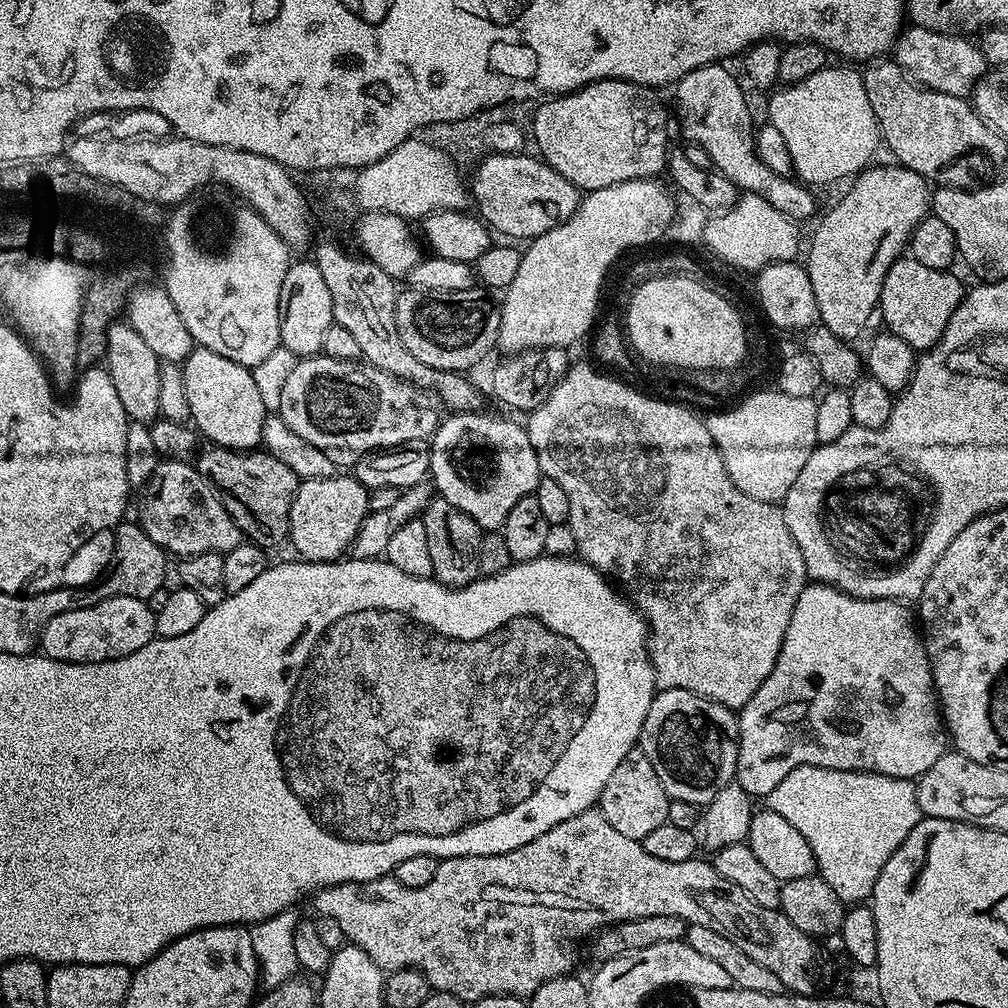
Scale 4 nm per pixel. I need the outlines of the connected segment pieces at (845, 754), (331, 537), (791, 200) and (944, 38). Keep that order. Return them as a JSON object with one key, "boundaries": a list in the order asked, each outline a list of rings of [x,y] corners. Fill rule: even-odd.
{"boundaries":[[[[809,582],[804,585],[802,594],[798,594],[798,602],[794,606],[794,614],[790,614],[790,626],[786,626],[786,638],[782,642],[782,650],[778,654],[778,662],[774,662],[774,670],[770,670],[770,678],[754,690],[754,698],[739,709],[740,741],[738,742],[738,762],[736,763],[735,783],[742,786],[754,798],[766,798],[798,766],[822,766],[830,770],[843,772],[877,772],[895,780],[915,781],[949,747],[950,740],[946,735],[946,725],[940,711],[940,701],[936,694],[936,686],[932,682],[932,667],[928,661],[928,651],[924,649],[924,637],[918,627],[917,617],[908,609],[907,603],[899,600],[863,600],[854,598],[842,590],[830,587],[829,584]]],[[[333,474],[321,480],[305,480],[294,494],[290,514],[286,521],[286,536],[296,547],[295,555],[301,560],[310,560],[313,564],[323,564],[341,559],[351,549],[354,538],[368,517],[370,511],[369,489],[357,482],[355,475],[339,476]]],[[[720,62],[707,64],[690,70],[690,74],[676,81],[676,116],[684,131],[683,139],[702,146],[702,150],[710,154],[712,168],[735,184],[741,193],[760,196],[774,206],[777,214],[793,222],[810,219],[816,212],[816,196],[812,193],[815,191],[795,179],[774,174],[774,170],[762,162],[756,152],[752,112],[740,89],[741,81],[736,81],[724,67]]],[[[908,26],[895,41],[894,59],[917,84],[942,94],[968,98],[973,95],[976,83],[986,71],[984,55],[973,41],[971,44],[968,40],[971,39],[960,34],[931,32],[928,28]]]]}

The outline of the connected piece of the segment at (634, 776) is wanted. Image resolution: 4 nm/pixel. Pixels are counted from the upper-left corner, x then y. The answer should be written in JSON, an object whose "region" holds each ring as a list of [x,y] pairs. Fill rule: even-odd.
{"region":[[[633,750],[622,758],[622,762],[618,762],[614,774],[610,774],[610,782],[606,782],[598,801],[598,811],[604,815],[606,822],[610,822],[610,826],[614,826],[614,830],[618,830],[618,834],[642,842],[650,830],[669,823],[668,804],[670,798],[658,774],[654,774],[650,758],[646,758],[644,752]]]}

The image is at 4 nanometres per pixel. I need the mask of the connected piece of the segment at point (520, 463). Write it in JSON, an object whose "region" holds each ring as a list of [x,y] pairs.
{"region":[[[483,411],[457,412],[441,419],[440,427],[430,437],[430,480],[438,491],[439,499],[458,506],[481,530],[500,530],[506,522],[506,514],[521,498],[533,495],[541,478],[534,446],[530,446],[527,427],[515,424],[504,416],[483,416]]]}

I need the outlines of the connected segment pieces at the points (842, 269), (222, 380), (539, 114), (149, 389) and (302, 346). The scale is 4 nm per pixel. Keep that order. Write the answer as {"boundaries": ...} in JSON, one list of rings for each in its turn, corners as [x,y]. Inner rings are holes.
{"boundaries":[[[[889,162],[885,168],[876,168],[877,166],[869,166],[859,173],[847,185],[848,193],[829,210],[824,216],[824,221],[816,228],[816,233],[812,236],[812,245],[808,248],[808,262],[806,261],[806,269],[809,274],[810,283],[814,288],[814,296],[817,298],[817,310],[819,312],[819,323],[823,327],[829,328],[835,336],[842,341],[852,342],[855,341],[855,336],[859,334],[863,328],[869,327],[868,319],[870,312],[878,308],[880,302],[880,294],[882,282],[886,278],[886,274],[890,270],[890,266],[905,255],[906,249],[909,247],[912,232],[918,226],[918,222],[922,222],[924,217],[929,215],[930,212],[930,184],[924,177],[919,176],[914,170],[909,168],[901,168],[895,163]]],[[[199,346],[193,347],[182,367],[186,378],[186,402],[190,402],[190,420],[199,435],[221,448],[255,449],[264,439],[266,409],[258,386],[254,386],[252,370]]],[[[593,80],[586,87],[579,88],[577,92],[553,95],[551,98],[545,99],[548,101],[532,116],[530,136],[531,139],[532,136],[536,139],[537,150],[535,149],[535,151],[538,153],[539,159],[543,160],[545,164],[549,164],[558,174],[562,174],[562,178],[570,181],[575,188],[579,188],[585,193],[602,190],[606,186],[614,186],[618,182],[626,182],[627,180],[646,180],[659,177],[665,171],[668,163],[670,144],[668,144],[668,116],[664,113],[664,108],[656,96],[659,95],[653,89],[645,88],[643,84],[635,84],[629,80]]],[[[113,322],[108,328],[108,347],[106,367],[110,374],[110,382],[114,382],[114,390],[122,402],[122,410],[126,410],[129,421],[137,424],[151,425],[160,416],[158,410],[158,374],[162,361],[142,342],[138,330],[134,330],[127,322]]],[[[311,259],[289,263],[286,278],[282,278],[280,295],[280,343],[297,358],[323,353],[322,342],[326,330],[334,322],[334,306],[330,302],[330,290],[322,278],[322,270]]]]}

